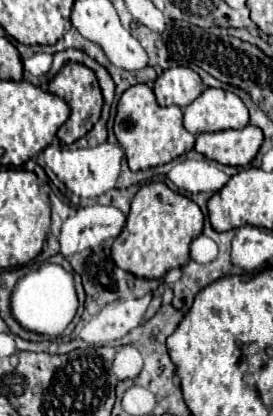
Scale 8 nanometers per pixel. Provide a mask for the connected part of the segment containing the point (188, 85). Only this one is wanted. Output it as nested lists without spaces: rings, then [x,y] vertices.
[[[168,68],[154,82],[154,94],[160,106],[188,106],[202,94],[200,76],[190,68]]]

